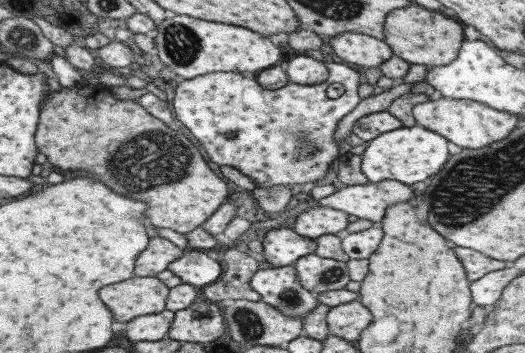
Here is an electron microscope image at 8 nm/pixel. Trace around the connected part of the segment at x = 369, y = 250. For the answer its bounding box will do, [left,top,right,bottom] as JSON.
[340,225,383,259]

